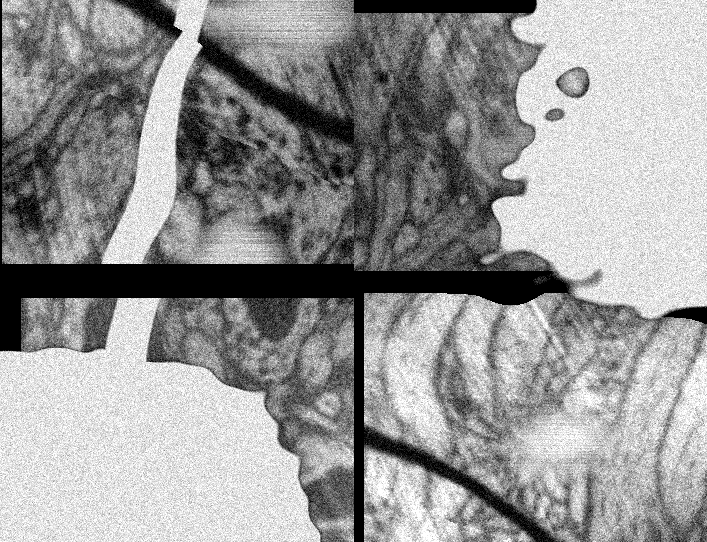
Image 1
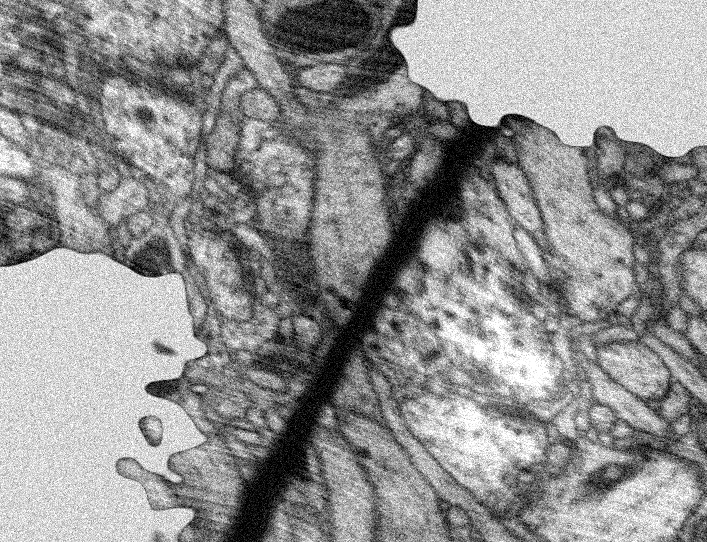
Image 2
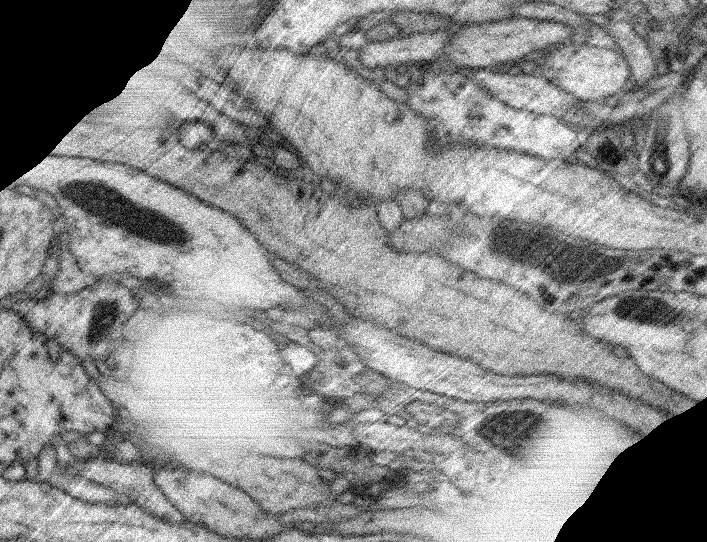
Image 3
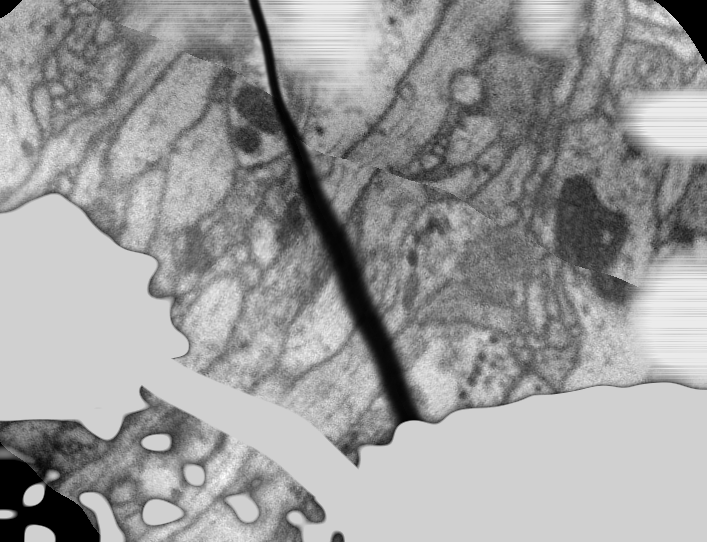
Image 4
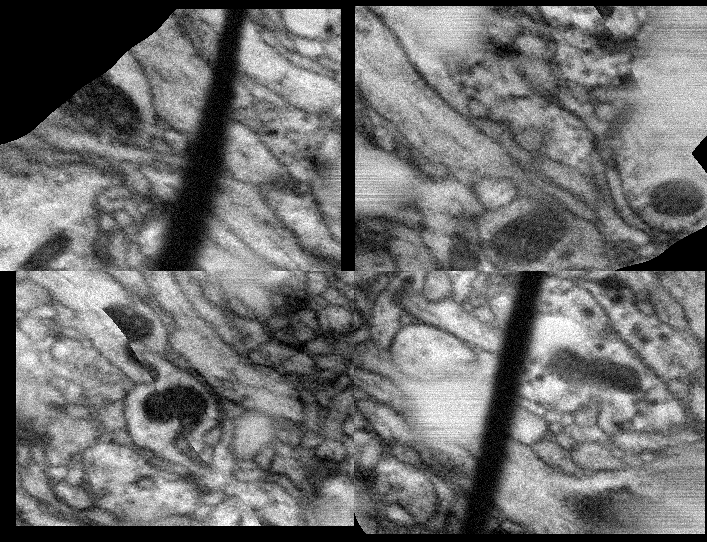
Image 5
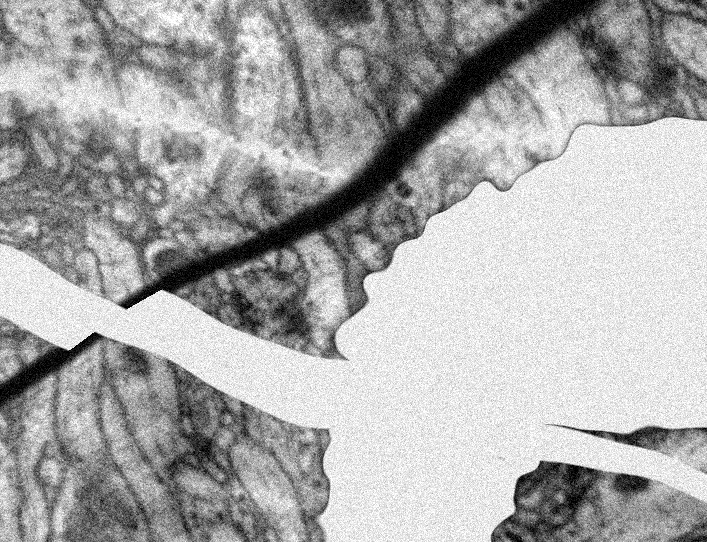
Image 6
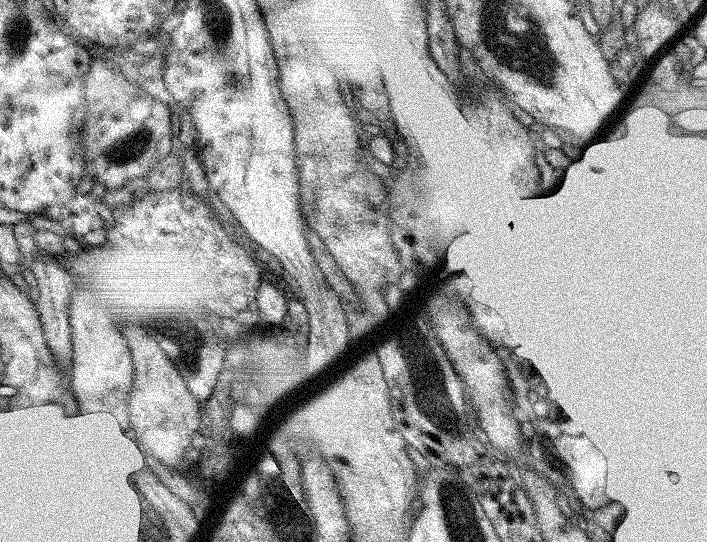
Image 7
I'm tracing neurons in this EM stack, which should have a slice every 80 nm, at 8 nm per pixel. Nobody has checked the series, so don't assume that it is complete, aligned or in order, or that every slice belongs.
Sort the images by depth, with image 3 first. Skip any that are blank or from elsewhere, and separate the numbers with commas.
3, 7, 4, 6, 5, 2, 1

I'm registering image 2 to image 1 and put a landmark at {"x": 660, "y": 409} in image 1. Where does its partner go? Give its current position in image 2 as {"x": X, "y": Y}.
{"x": 211, "y": 541}

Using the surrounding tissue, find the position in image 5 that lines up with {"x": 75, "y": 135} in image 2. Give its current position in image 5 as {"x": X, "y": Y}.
{"x": 318, "y": 470}

